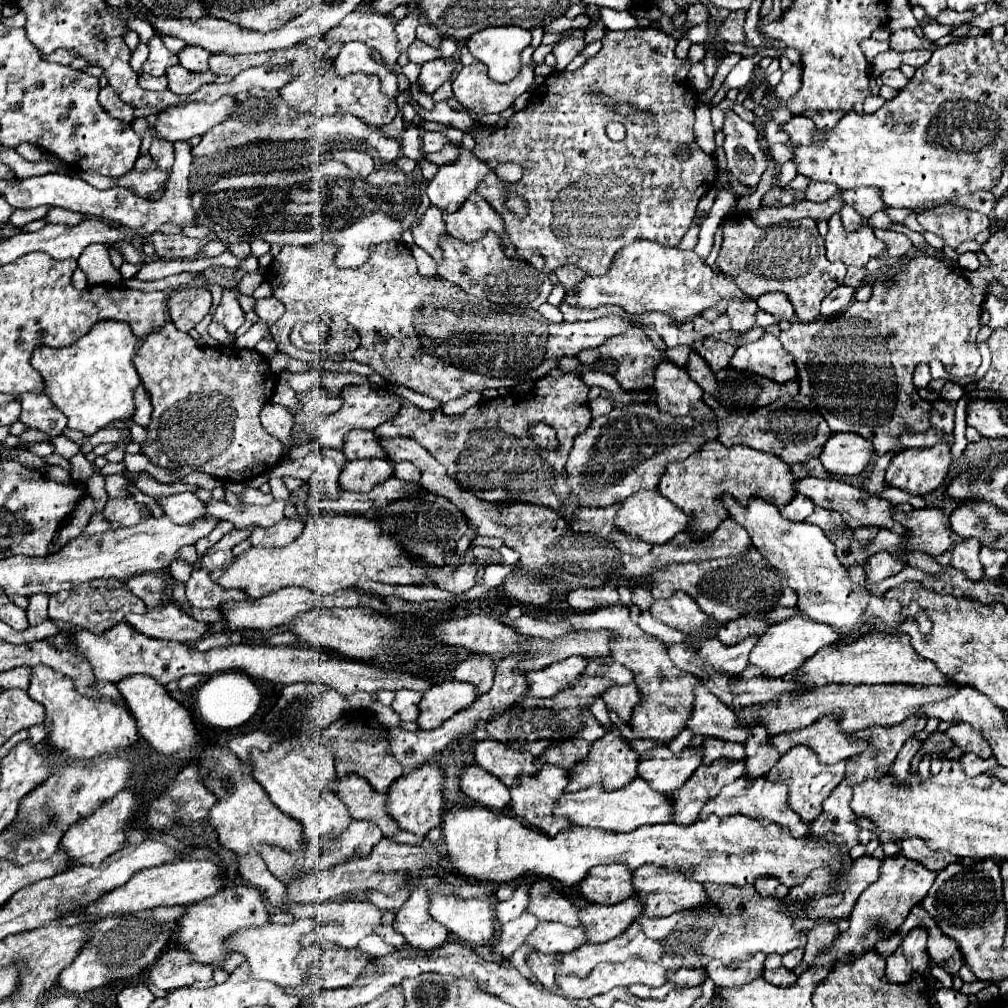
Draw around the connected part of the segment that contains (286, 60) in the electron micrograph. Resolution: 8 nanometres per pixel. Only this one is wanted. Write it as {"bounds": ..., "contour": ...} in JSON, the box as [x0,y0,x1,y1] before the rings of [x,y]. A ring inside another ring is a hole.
{"bounds":[209,44,397,126],"contour":[[[295,44],[287,50],[273,50],[273,52],[265,52],[265,54],[219,52],[219,54],[211,54],[209,68],[215,76],[221,76],[221,74],[235,76],[249,66],[259,66],[259,64],[267,64],[267,62],[271,62],[275,66],[285,66],[285,70],[291,74],[289,84],[285,84],[281,88],[281,96],[297,112],[313,112],[317,116],[353,114],[359,120],[363,120],[365,124],[373,124],[373,126],[389,124],[397,114],[397,104],[393,102],[393,98],[389,98],[381,92],[381,80],[375,74],[356,73],[351,76],[337,76],[331,60],[317,54],[307,44]],[[321,66],[325,72],[321,72]]]}

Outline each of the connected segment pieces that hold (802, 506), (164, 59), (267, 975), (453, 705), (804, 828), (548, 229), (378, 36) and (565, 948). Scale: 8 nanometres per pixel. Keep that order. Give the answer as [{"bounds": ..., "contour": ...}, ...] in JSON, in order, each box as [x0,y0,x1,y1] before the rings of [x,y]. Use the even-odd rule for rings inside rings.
[{"bounds":[781,494,811,522],"contour":[[[795,494],[793,500],[781,508],[781,514],[791,522],[803,522],[811,514],[811,502],[807,502],[805,496]]]},{"bounds":[143,34,179,76],"contour":[[[155,34],[151,40],[149,40],[149,58],[147,62],[143,64],[143,72],[149,74],[149,76],[163,76],[165,70],[173,64],[179,64],[177,60],[177,54],[169,52],[163,44],[163,40]]]},{"bounds":[227,920,315,986],"contour":[[[295,920],[291,924],[265,924],[259,928],[243,928],[227,940],[227,948],[239,952],[249,962],[249,976],[255,980],[269,980],[279,986],[297,986],[309,968],[295,966],[295,954],[301,950],[299,938],[307,932],[307,926],[315,926],[313,920]]]},{"bounds":[417,680,477,730],"contour":[[[447,680],[429,688],[419,702],[417,726],[421,730],[433,730],[449,720],[459,710],[477,700],[477,688],[467,682]]]},{"bounds":[699,778,809,838],"contour":[[[739,778],[731,784],[727,784],[725,788],[719,790],[719,796],[711,798],[705,806],[703,806],[703,812],[699,814],[701,818],[709,816],[709,814],[717,814],[719,817],[731,816],[736,814],[742,814],[745,816],[751,816],[751,818],[767,818],[779,826],[787,826],[791,830],[793,836],[801,838],[809,832],[809,824],[803,822],[789,806],[787,806],[787,782],[769,782],[765,778],[757,778],[753,782],[753,786],[747,786],[747,780],[745,778]]]},{"bounds":[469,26,717,276],"contour":[[[653,26],[607,32],[597,56],[589,58],[587,64],[575,72],[549,74],[539,86],[539,92],[533,92],[527,108],[513,114],[505,128],[491,134],[485,128],[469,130],[475,138],[473,154],[491,170],[507,160],[513,160],[523,168],[523,180],[513,186],[501,186],[501,190],[515,190],[517,196],[525,200],[525,218],[515,216],[507,208],[505,202],[509,192],[499,192],[495,172],[489,172],[477,186],[477,194],[501,212],[509,240],[517,246],[521,260],[547,276],[567,264],[577,264],[589,276],[601,276],[611,268],[615,254],[633,240],[654,240],[663,246],[679,244],[693,220],[699,198],[711,190],[717,180],[715,158],[701,152],[693,136],[693,104],[697,92],[687,88],[687,82],[675,82],[673,78],[675,70],[687,62],[689,60],[675,58],[675,40]],[[617,102],[631,104],[639,112],[653,114],[653,124],[637,126],[631,120],[623,120],[623,116],[615,116],[613,104]],[[611,121],[625,124],[627,138],[623,142],[611,142],[607,138],[605,126]],[[679,146],[691,148],[689,160],[681,162],[677,158]]]},{"bounds":[327,10,399,66],"contour":[[[355,10],[347,16],[347,22],[335,26],[329,34],[327,34],[327,42],[335,44],[335,42],[363,42],[375,50],[381,52],[383,60],[393,66],[399,58],[399,50],[397,50],[397,32],[391,24],[389,18],[385,18],[383,14],[377,14],[375,10]]]},{"bounds":[525,922,587,954],"contour":[[[539,922],[539,928],[535,928],[531,936],[527,936],[525,946],[543,954],[557,954],[557,952],[573,952],[585,942],[587,936],[581,926],[569,928],[559,922]]]}]

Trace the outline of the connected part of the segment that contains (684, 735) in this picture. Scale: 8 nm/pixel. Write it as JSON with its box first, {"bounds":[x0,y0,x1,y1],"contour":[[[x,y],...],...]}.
{"bounds":[669,728,694,753],"contour":[[[685,728],[678,736],[671,740],[671,742],[669,743],[669,749],[673,753],[678,753],[689,746],[689,743],[693,737],[694,736],[692,732]]]}

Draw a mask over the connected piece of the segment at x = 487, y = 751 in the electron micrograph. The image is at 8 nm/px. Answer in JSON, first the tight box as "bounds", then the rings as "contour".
{"bounds":[473,738,537,786],"contour":[[[493,738],[477,742],[473,754],[475,754],[477,766],[497,776],[505,786],[517,784],[519,772],[529,772],[529,774],[537,772],[533,768],[533,756],[529,752],[505,748],[505,744],[499,744]]]}

